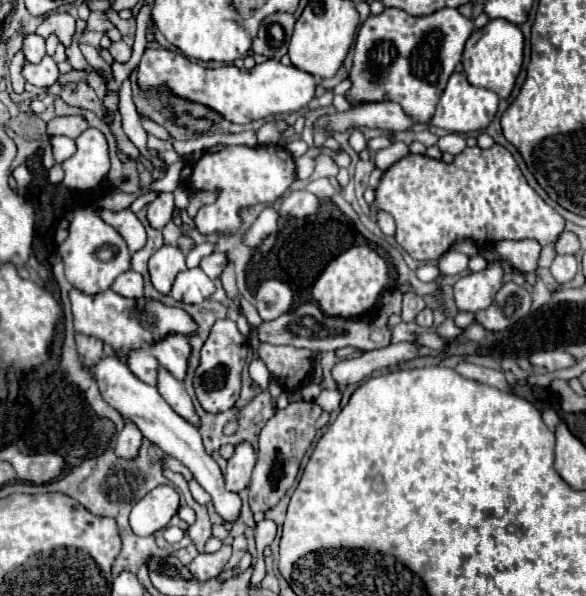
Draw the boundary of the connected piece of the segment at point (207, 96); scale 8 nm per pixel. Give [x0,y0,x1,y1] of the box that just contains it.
[137,49,317,123]

